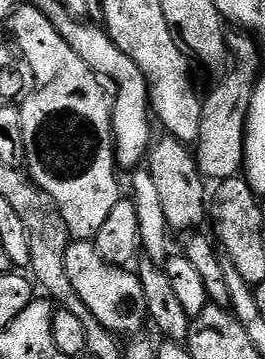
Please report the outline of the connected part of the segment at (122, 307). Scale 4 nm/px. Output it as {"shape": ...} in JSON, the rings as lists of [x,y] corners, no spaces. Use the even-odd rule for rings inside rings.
{"shape":[[[72,240],[65,251],[65,275],[73,283],[73,291],[89,307],[93,321],[104,325],[111,333],[139,335],[143,324],[148,324],[145,291],[138,276],[130,268],[112,265],[97,251],[94,240]],[[131,272],[131,273],[130,273]]]}

